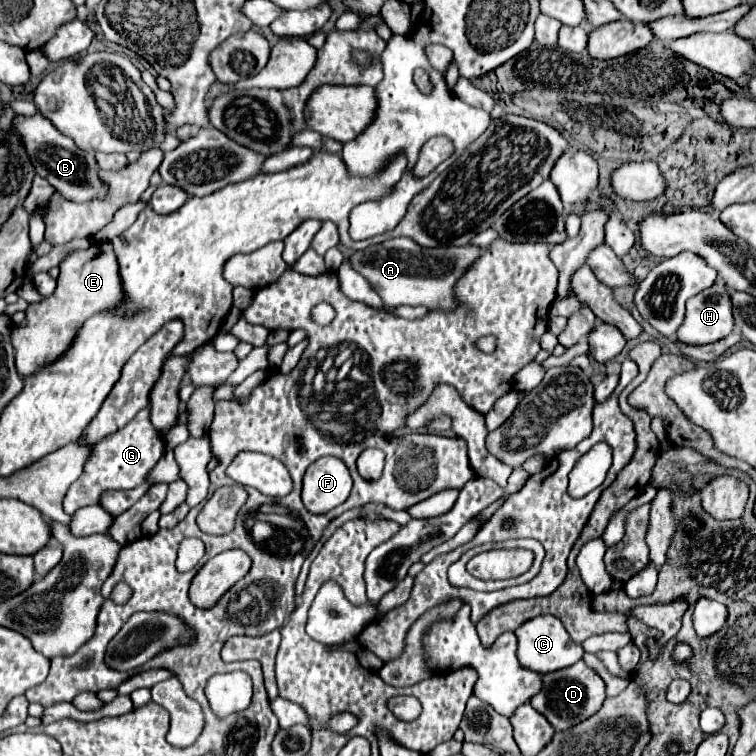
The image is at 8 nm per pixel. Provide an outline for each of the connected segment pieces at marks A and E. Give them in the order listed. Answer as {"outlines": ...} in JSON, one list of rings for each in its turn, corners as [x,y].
{"outlines":[[[[393,238],[381,244],[373,244],[365,250],[355,252],[349,262],[353,270],[367,278],[367,282],[377,290],[385,308],[395,308],[401,304],[417,306],[425,304],[429,310],[453,308],[453,284],[465,272],[467,266],[479,258],[483,250],[475,246],[441,246],[441,248],[421,248],[409,238]]],[[[96,242],[87,250],[73,252],[61,262],[59,268],[61,274],[57,280],[57,290],[49,298],[43,298],[37,304],[29,304],[29,308],[25,310],[25,320],[19,324],[19,328],[11,328],[15,364],[21,376],[29,376],[39,366],[45,366],[59,358],[73,342],[73,336],[77,334],[77,328],[85,322],[85,318],[93,316],[95,312],[113,308],[121,302],[119,266],[111,242]]]]}

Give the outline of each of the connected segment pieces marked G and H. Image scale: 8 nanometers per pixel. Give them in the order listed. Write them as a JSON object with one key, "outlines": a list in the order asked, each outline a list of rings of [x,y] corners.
{"outlines":[[[[149,408],[137,412],[137,416],[115,434],[103,438],[99,444],[95,444],[93,454],[89,454],[89,462],[85,462],[85,470],[81,478],[77,478],[65,498],[63,498],[63,510],[65,514],[73,514],[77,508],[97,504],[99,496],[105,490],[129,490],[133,486],[139,486],[147,472],[159,462],[159,458],[165,452],[165,442],[159,430],[155,430],[149,422]]],[[[719,278],[711,288],[687,302],[685,320],[677,330],[677,340],[689,346],[713,344],[733,330],[729,288]]]]}

